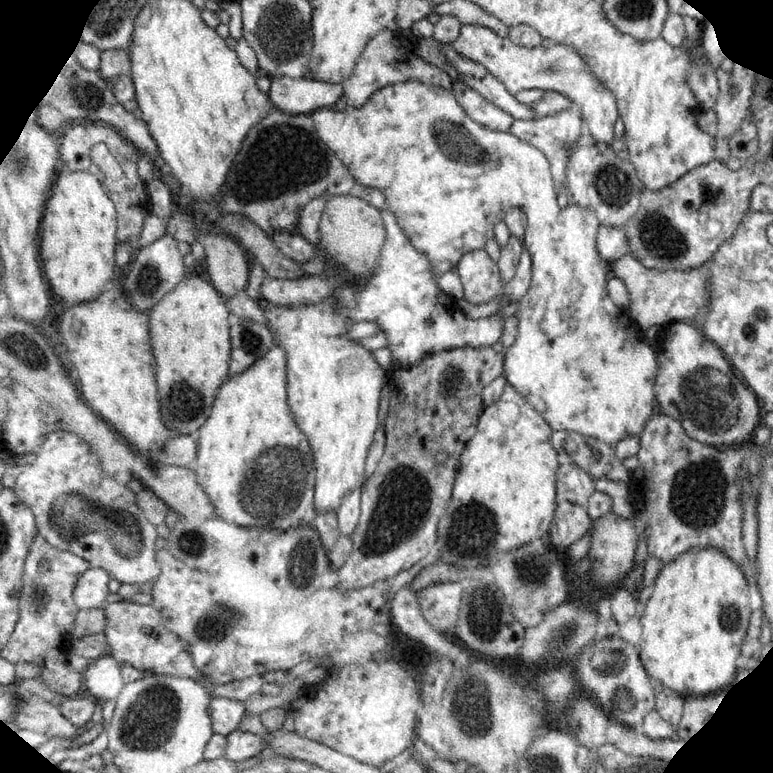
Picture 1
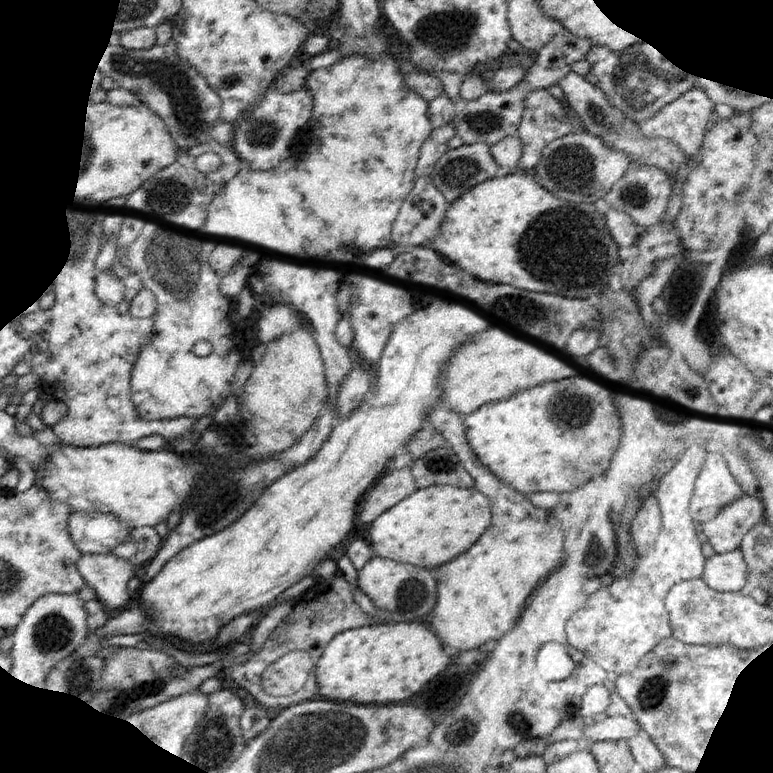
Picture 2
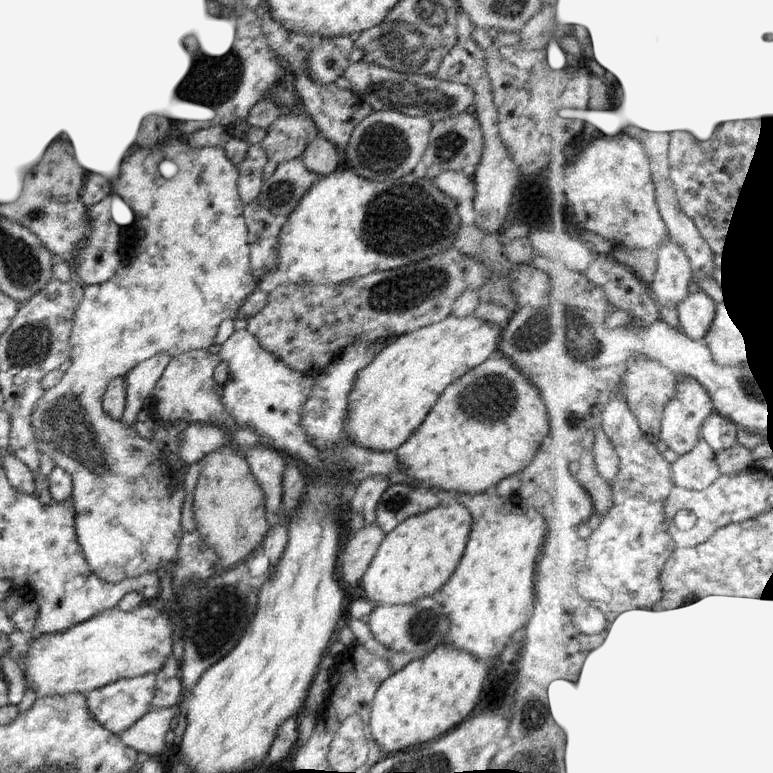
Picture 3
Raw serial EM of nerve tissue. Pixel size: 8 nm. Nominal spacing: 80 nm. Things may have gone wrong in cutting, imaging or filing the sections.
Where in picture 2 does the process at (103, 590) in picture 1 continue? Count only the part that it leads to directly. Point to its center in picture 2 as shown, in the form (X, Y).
(729, 573)

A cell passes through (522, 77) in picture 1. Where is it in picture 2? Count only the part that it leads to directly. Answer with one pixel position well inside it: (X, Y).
(84, 354)

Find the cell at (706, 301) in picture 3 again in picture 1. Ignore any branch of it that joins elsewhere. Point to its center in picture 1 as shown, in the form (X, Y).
(225, 717)

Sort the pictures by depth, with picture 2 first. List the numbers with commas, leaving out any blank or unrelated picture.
2, 3, 1

